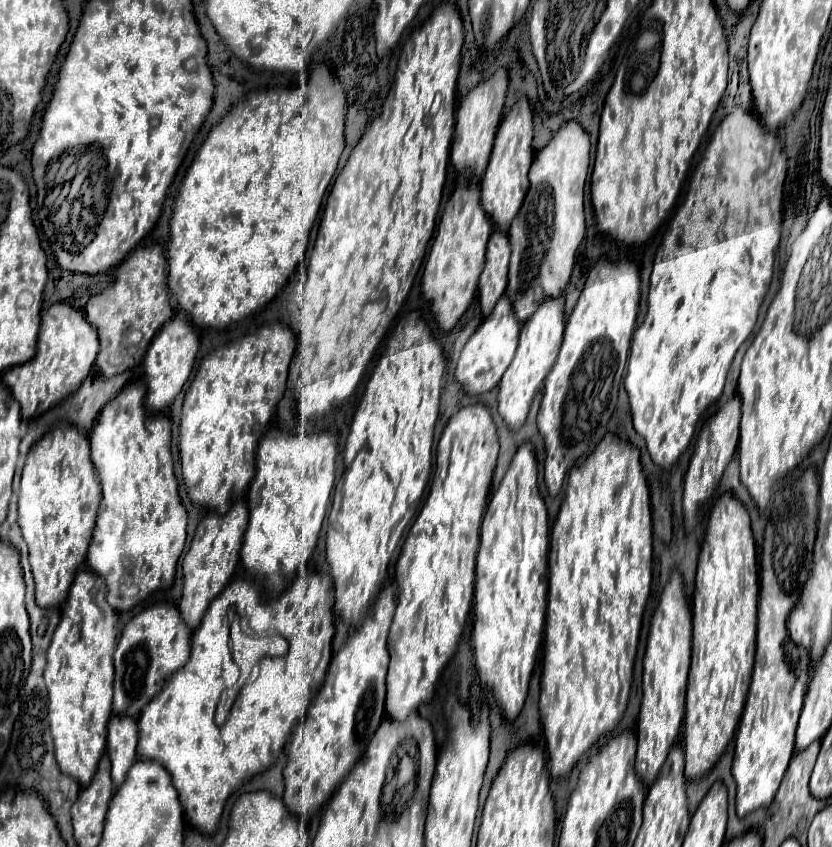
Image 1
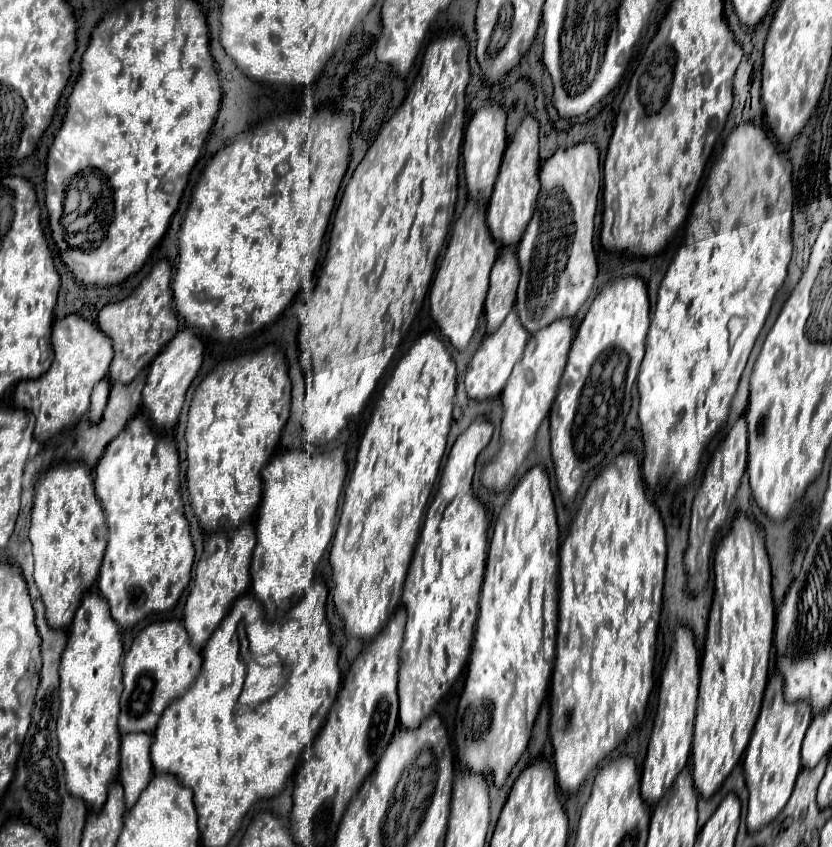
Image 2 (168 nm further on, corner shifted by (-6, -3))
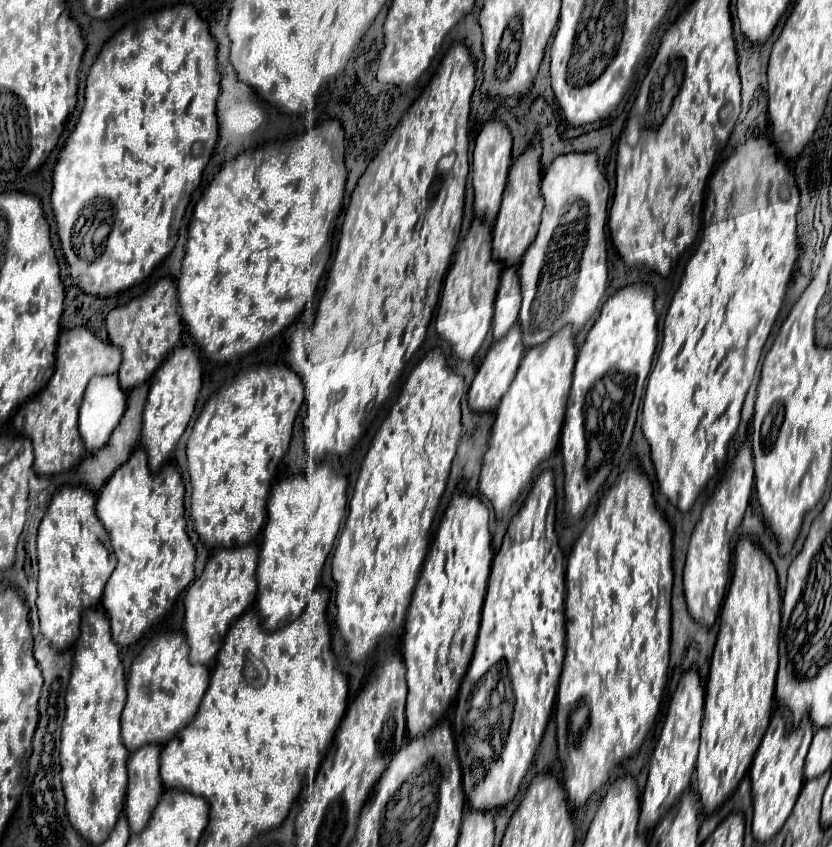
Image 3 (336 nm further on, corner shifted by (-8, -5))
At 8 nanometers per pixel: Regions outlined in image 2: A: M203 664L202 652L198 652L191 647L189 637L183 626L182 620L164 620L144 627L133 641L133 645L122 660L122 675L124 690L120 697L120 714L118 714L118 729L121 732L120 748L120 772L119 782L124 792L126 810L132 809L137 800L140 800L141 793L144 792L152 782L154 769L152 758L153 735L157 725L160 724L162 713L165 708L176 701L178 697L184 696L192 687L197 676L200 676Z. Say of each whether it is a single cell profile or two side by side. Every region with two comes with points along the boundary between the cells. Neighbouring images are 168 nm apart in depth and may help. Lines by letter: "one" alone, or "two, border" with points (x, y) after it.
A: two, border (151, 734), (148, 732), (129, 732), (121, 736)

